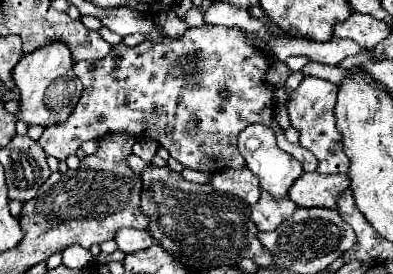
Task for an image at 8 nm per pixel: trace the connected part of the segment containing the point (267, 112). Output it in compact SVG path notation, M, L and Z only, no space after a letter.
M210 23L188 29L180 39L164 37L160 43L144 41L136 47L126 47L122 43L114 45L112 53L108 53L108 57L100 61L74 63L74 71L84 85L82 97L74 107L72 115L64 123L48 125L44 129L38 143L42 145L46 155L56 157L58 161L66 161L66 157L74 155L84 141L104 139L106 135L114 133L126 133L132 137L154 139L170 153L170 157L180 161L184 167L214 173L230 167L232 169L246 167L246 161L244 157L240 157L240 151L236 147L236 139L240 131L246 129L248 125L264 123L274 129L278 145L286 153L294 155L302 163L304 171L316 171L318 163L316 157L302 145L288 143L280 125L274 123L274 101L272 101L274 87L268 87L264 79L270 65L272 61L268 61L264 53L244 43L244 35L240 29L228 29Z

